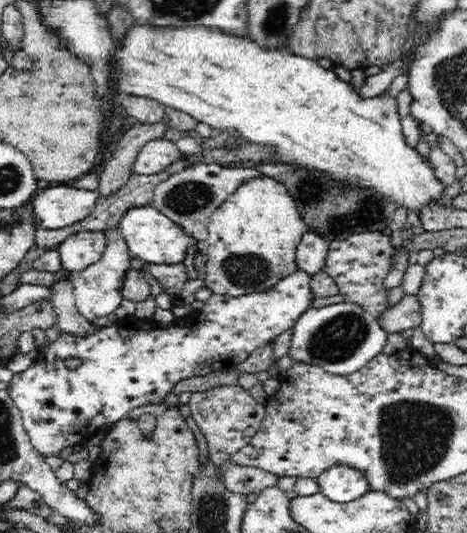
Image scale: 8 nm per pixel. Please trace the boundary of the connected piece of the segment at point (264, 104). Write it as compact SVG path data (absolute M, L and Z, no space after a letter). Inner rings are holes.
M131 24L122 35L125 38L123 47L119 47L115 51L117 57L117 69L115 69L115 87L121 87L121 92L136 95L142 98L149 98L158 101L164 108L170 110L179 110L187 113L196 119L199 123L207 123L211 128L221 129L221 131L237 131L241 137L237 137L242 141L255 143L267 148L275 148L275 155L271 158L271 164L283 164L295 166L297 170L317 170L319 172L329 174L335 181L339 181L340 187L345 189L357 189L357 187L370 187L374 191L382 193L389 200L395 202L399 208L412 211L419 214L426 206L432 202L437 204L445 204L451 206L451 201L443 197L443 191L447 189L439 179L435 176L435 171L429 159L425 159L417 153L413 147L408 147L403 131L401 130L401 120L399 119L399 107L397 106L397 95L401 91L408 89L408 75L403 73L394 78L382 94L374 97L361 97L357 90L349 84L341 80L333 69L324 69L316 60L306 58L305 56L295 55L288 50L273 51L273 49L261 47L260 44L249 40L244 35L236 33L223 32L215 27L189 26L189 27L169 27L167 24Z

